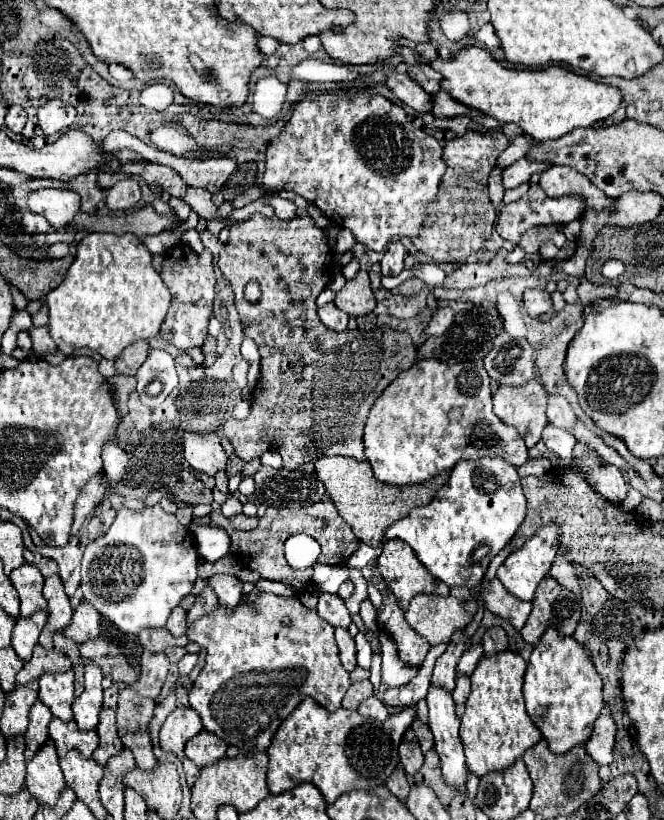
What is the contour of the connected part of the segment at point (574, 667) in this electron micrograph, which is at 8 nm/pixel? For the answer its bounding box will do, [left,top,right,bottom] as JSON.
[523,629,603,755]

